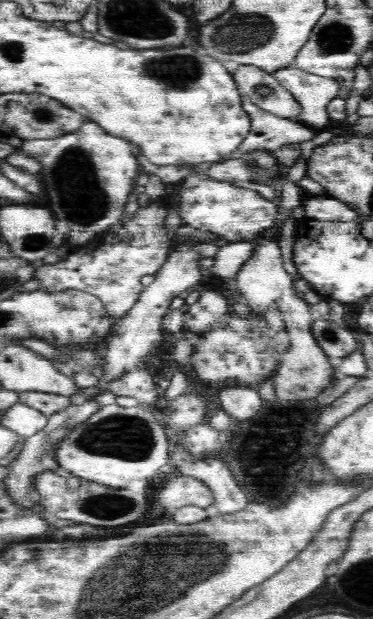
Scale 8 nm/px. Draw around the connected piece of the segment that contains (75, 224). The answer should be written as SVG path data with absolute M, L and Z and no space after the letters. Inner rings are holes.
M90 120L84 122L77 130L53 139L22 140L23 143L19 147L20 151L34 157L34 161L42 165L38 179L44 185L48 207L54 213L56 229L63 236L69 231L104 233L104 230L110 227L119 226L128 195L136 185L134 179L138 176L138 159L132 152L132 143L104 132L100 125Z

